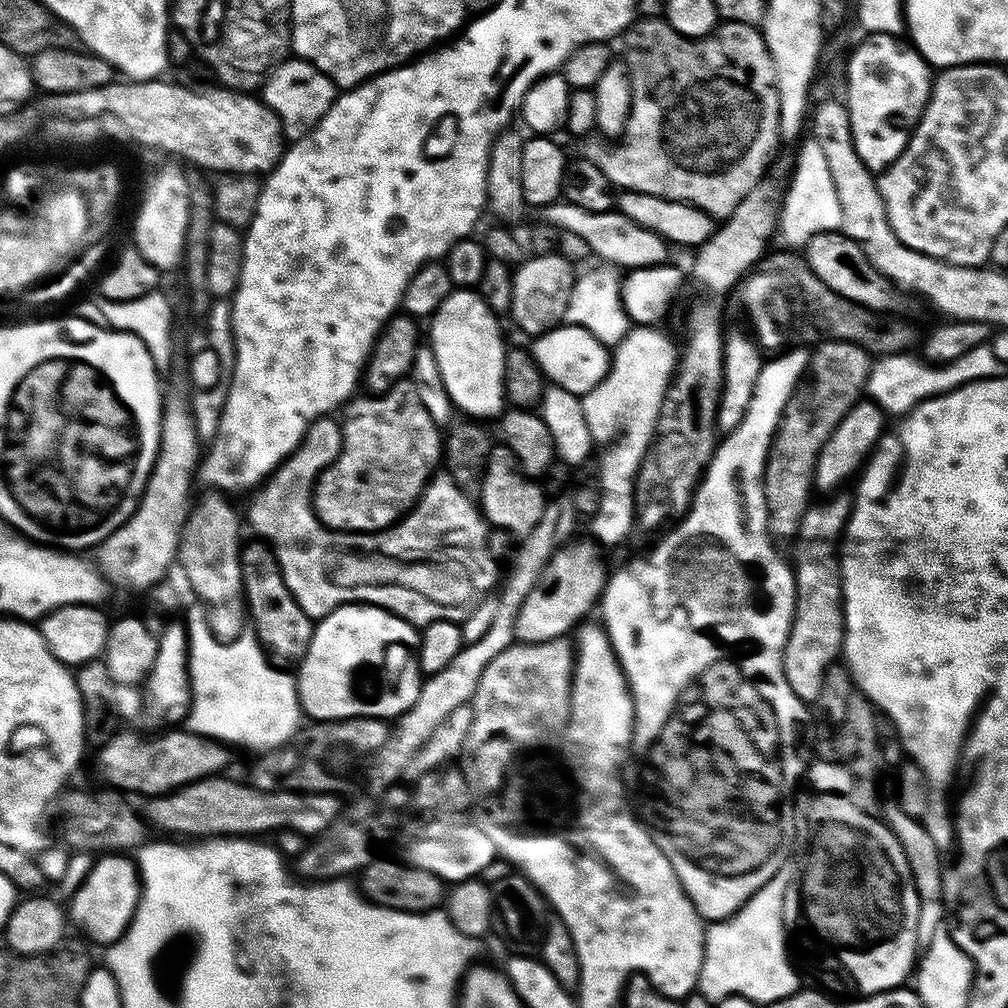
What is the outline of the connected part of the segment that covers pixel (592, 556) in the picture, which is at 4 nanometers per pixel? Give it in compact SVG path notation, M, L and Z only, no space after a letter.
M569 539L569 544L562 548L557 547L548 560L548 564L541 570L536 585L526 594L525 600L518 610L515 639L526 644L537 644L547 640L559 640L569 635L568 631L587 614L597 607L598 601L604 594L604 586L608 583L609 569L604 569L604 560L600 557L601 545L595 539Z

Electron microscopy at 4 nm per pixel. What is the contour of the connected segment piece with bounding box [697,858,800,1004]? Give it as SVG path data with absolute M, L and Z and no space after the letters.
M797 859L782 862L770 882L760 888L736 915L705 925L704 960L697 984L699 994L713 1002L740 995L754 1004L774 1004L799 991L800 974L790 959L783 918L784 896L798 873Z

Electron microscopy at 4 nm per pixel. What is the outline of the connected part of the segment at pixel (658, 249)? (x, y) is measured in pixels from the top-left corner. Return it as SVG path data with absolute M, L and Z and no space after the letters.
M557 202L547 205L544 209L547 223L553 227L576 232L588 242L593 255L612 266L631 270L635 268L663 265L669 258L670 250L667 241L664 241L656 232L648 231L626 218L618 211L588 212L567 202Z

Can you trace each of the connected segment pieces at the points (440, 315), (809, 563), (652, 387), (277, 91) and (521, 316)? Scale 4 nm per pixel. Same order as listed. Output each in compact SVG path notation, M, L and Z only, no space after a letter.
M453 290L440 303L432 320L432 341L430 347L438 362L438 370L442 370L442 382L446 382L446 390L453 405L460 408L465 417L484 418L480 416L499 417L505 411L504 399L504 353L506 343L500 337L500 324L497 313L486 306L486 302L476 290Z
M829 495L829 500L821 504L809 503L800 523L800 531L794 537L796 544L796 609L793 611L792 625L788 631L788 644L784 647L784 677L790 688L806 702L819 701L824 686L824 675L832 664L837 663L844 647L844 589L840 579L840 558L838 549L842 544L844 529L848 527L848 517L852 515L853 497Z
M636 326L619 339L610 356L608 372L581 399L582 414L586 414L586 426L590 430L595 445L609 444L602 454L600 462L600 476L598 482L601 486L602 502L595 516L591 517L591 535L603 545L616 544L622 541L633 531L635 523L635 480L636 472L640 468L644 455L648 451L652 437L655 436L656 420L659 418L660 403L664 392L677 370L678 348L659 332L656 326Z
M285 58L269 71L262 81L262 99L264 105L279 118L284 135L295 142L307 136L335 102L338 89L322 70L318 70L309 60L303 58Z
M529 255L513 271L514 298L512 299L511 319L516 319L516 324L524 332L529 332L529 337L541 336L544 332L557 327L565 319L567 304L570 302L572 288L578 277L574 264L564 256Z

